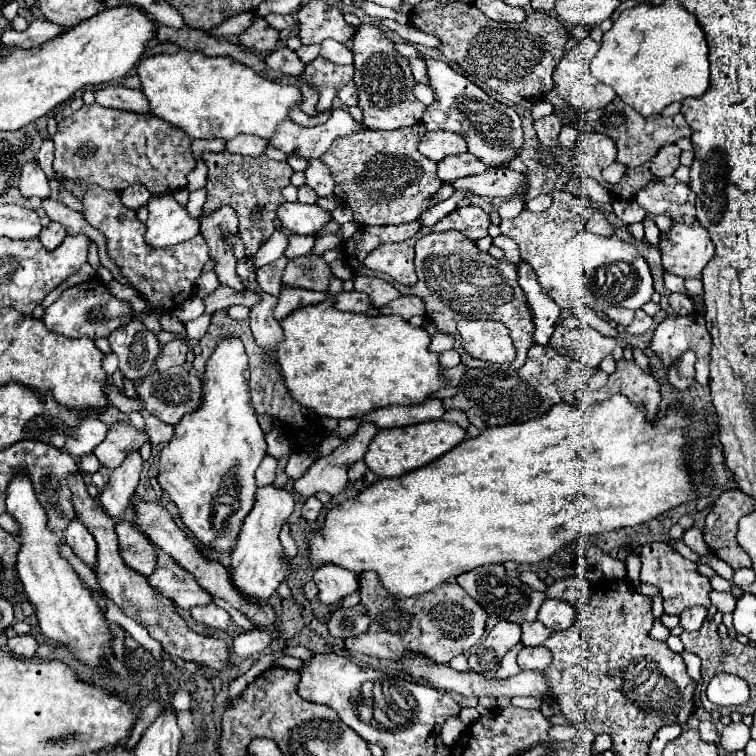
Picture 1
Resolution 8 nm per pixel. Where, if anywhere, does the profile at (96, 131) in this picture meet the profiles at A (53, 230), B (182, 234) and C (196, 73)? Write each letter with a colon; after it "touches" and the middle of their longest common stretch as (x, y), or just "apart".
A: apart
B: touches (161, 194)
C: touches (171, 124)

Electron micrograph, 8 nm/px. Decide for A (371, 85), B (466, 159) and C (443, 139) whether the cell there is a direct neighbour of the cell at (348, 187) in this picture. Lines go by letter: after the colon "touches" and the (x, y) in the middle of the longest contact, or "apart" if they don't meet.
A: touches (412, 125)
B: touches (437, 174)
C: touches (421, 152)

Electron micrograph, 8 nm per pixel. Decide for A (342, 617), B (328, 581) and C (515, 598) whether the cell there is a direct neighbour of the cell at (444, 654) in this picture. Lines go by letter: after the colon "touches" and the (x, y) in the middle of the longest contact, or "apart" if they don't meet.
A: touches (368, 627)
B: touches (358, 581)
C: touches (472, 597)

